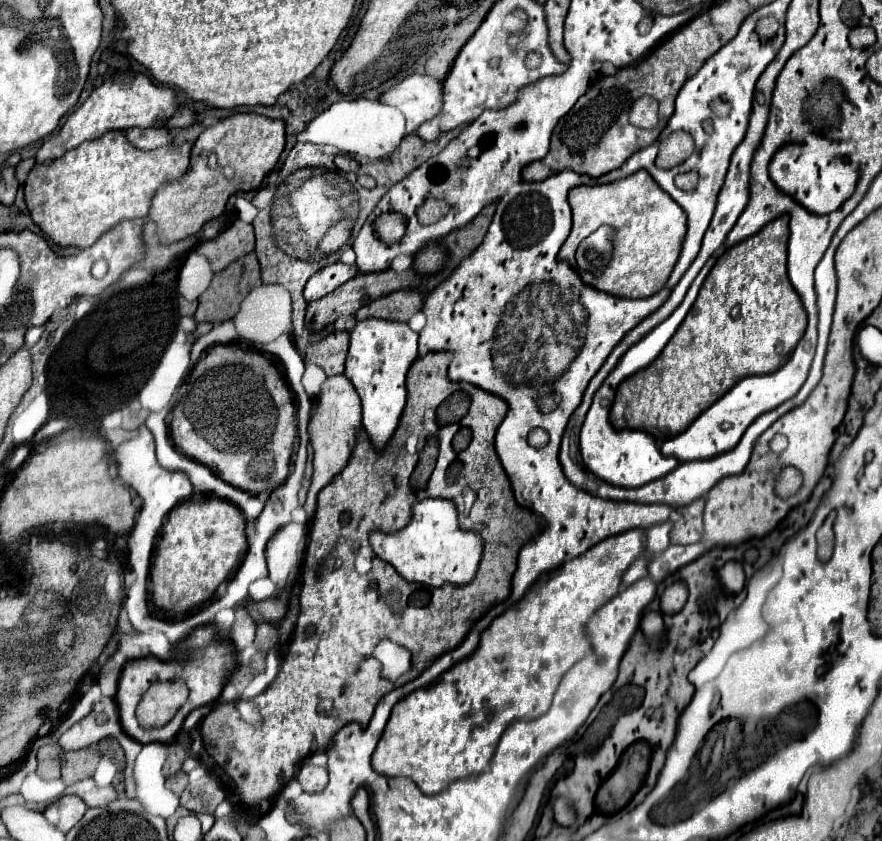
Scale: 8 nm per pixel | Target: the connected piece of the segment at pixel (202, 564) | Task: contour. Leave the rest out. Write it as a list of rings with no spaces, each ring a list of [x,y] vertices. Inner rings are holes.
[[[206,497],[202,501],[186,499],[172,513],[162,527],[162,535],[156,547],[156,561],[152,567],[152,603],[170,603],[170,601],[202,601],[206,603],[206,591],[214,595],[216,587],[232,573],[232,569],[240,563],[242,555],[246,553],[246,517],[244,513],[226,499]]]

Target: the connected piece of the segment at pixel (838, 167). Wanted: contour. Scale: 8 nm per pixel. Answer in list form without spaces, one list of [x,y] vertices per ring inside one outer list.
[[[788,143],[770,161],[770,179],[778,185],[780,191],[794,197],[810,213],[828,215],[836,211],[856,189],[858,167],[852,165],[838,149],[830,153],[820,153],[814,143]]]

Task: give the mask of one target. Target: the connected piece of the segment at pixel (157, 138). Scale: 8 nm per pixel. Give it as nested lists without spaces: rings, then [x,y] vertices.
[[[150,127],[150,129],[128,129],[126,131],[128,141],[142,149],[142,151],[150,151],[150,149],[158,149],[158,147],[166,147],[172,143],[172,137],[168,133],[166,127]]]

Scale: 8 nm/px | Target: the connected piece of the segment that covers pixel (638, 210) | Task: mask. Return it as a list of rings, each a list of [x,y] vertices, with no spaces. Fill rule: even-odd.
[[[636,171],[626,179],[610,181],[604,185],[578,185],[570,189],[568,201],[572,207],[574,223],[570,237],[558,253],[558,261],[566,259],[572,269],[576,269],[574,253],[580,241],[600,225],[610,225],[614,229],[612,255],[606,259],[594,249],[588,249],[584,253],[586,261],[592,267],[602,269],[602,273],[580,275],[580,279],[598,291],[606,291],[610,295],[626,299],[648,297],[652,293],[658,293],[666,285],[682,249],[682,241],[686,235],[686,215],[682,213],[680,205],[676,205],[676,201],[672,201],[672,197],[664,193],[656,185],[656,181],[652,181],[648,171]]]

